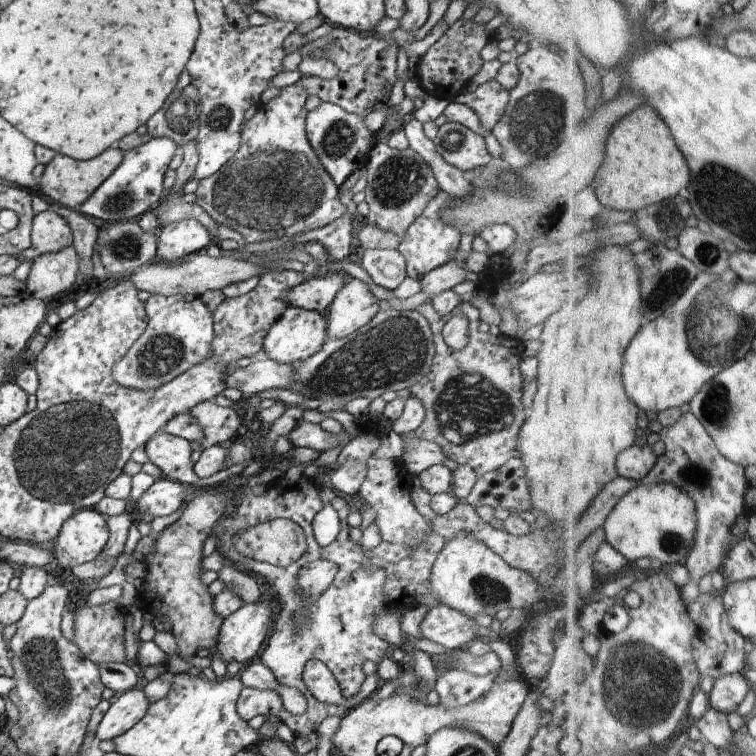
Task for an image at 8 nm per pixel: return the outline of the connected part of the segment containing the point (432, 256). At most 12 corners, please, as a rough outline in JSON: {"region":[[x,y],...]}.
{"region":[[439,190],[395,252],[420,281],[451,262],[460,230],[446,224],[452,200]]}

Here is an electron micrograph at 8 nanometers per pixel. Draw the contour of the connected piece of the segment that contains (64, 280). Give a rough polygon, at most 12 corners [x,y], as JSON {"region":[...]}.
{"region":[[71,245],[36,259],[26,296],[50,300],[82,281]]}

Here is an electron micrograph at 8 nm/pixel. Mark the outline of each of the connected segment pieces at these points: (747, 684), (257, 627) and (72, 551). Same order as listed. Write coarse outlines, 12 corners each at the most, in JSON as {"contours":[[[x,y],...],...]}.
{"contours":[[[744,672],[717,680],[709,704],[729,715],[752,692]],[[270,600],[223,620],[217,650],[246,665],[272,628]],[[90,508],[68,518],[51,546],[58,566],[96,561],[107,518]]]}

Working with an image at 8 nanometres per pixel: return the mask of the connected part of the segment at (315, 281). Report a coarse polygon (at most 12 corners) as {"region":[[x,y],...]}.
{"region":[[310,276],[283,295],[288,306],[325,314],[350,277]]}

